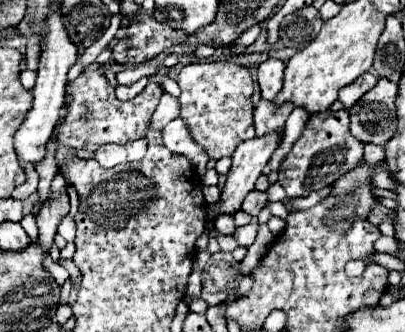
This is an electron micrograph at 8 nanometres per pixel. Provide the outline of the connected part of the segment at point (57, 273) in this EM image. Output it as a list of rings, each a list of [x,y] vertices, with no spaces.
[[[46,255],[44,261],[46,261],[46,269],[48,269],[48,271],[52,273],[52,277],[62,285],[62,283],[68,279],[68,271],[66,271],[60,263],[54,263],[54,261],[50,259],[50,255]]]

